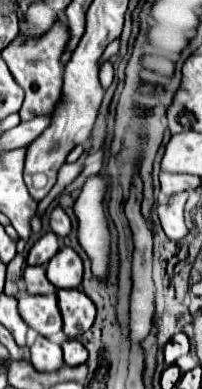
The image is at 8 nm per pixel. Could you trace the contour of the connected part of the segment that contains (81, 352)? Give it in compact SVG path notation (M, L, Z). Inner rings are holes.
M65 340L61 344L61 348L63 348L65 364L69 364L69 366L79 366L87 360L87 350L79 340Z

